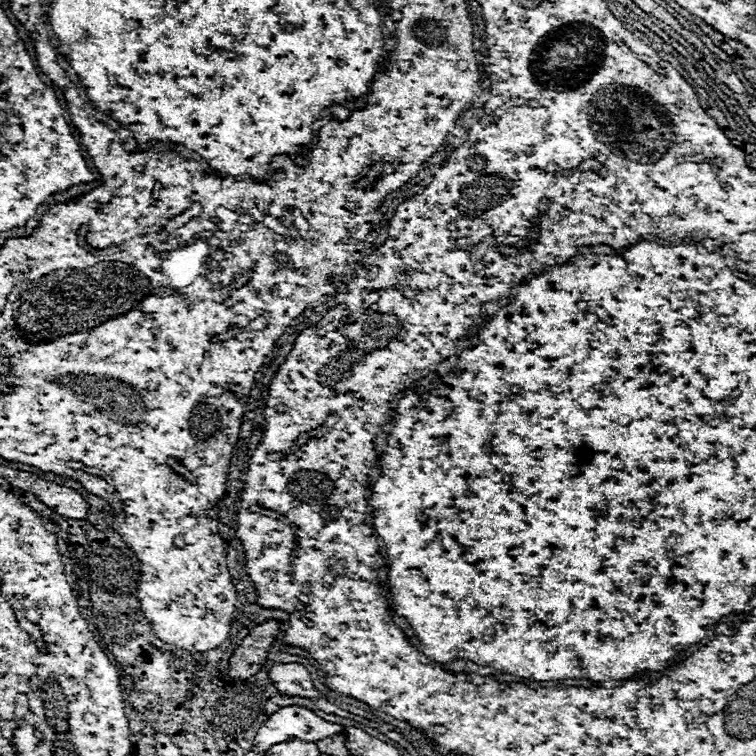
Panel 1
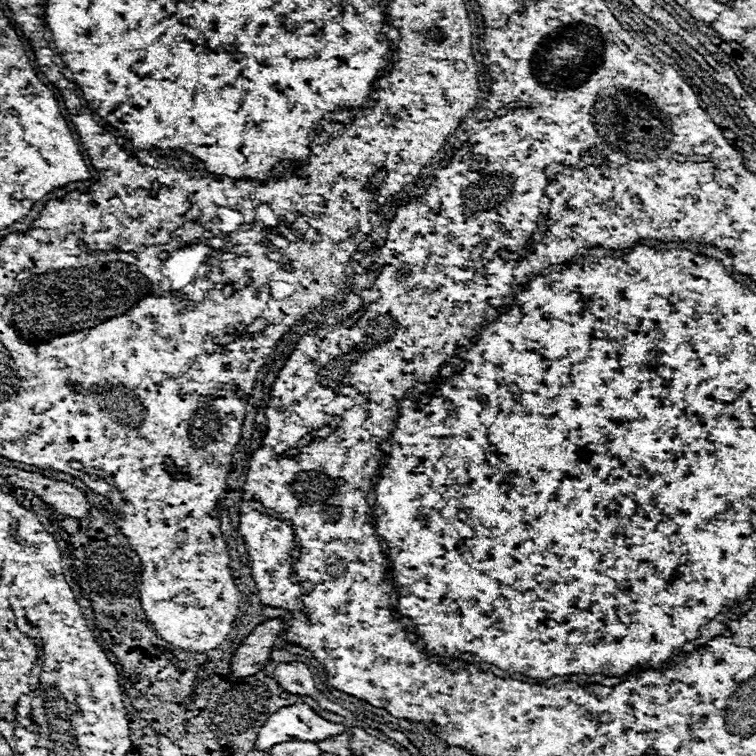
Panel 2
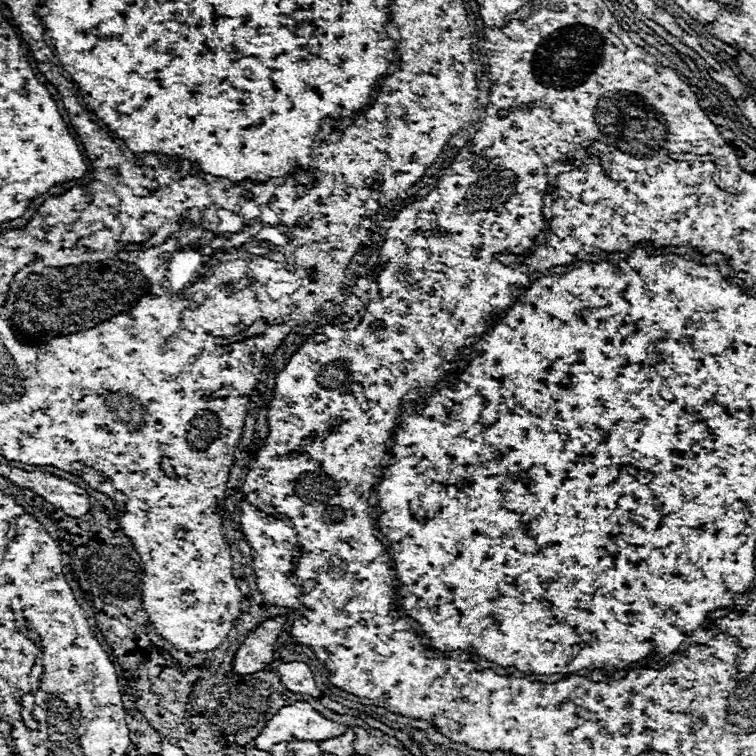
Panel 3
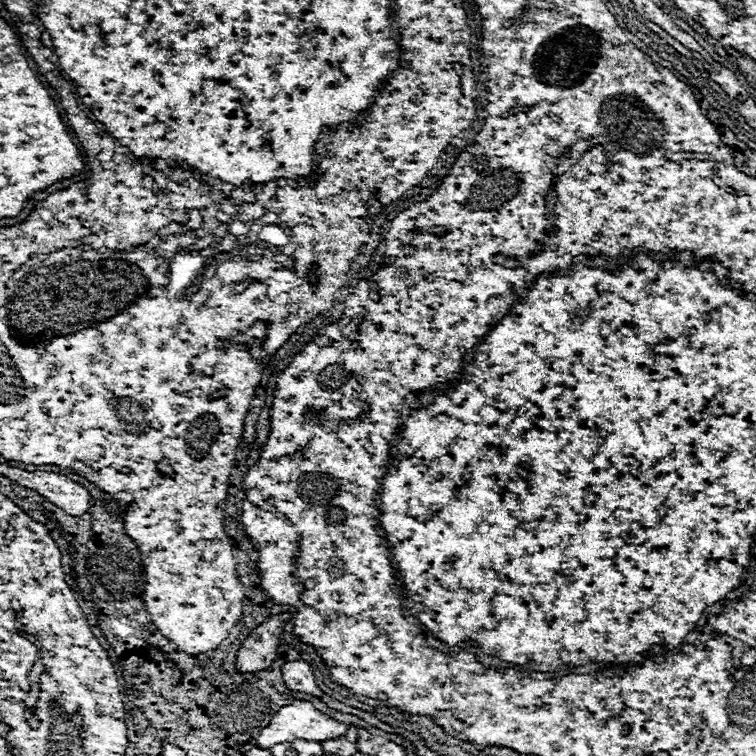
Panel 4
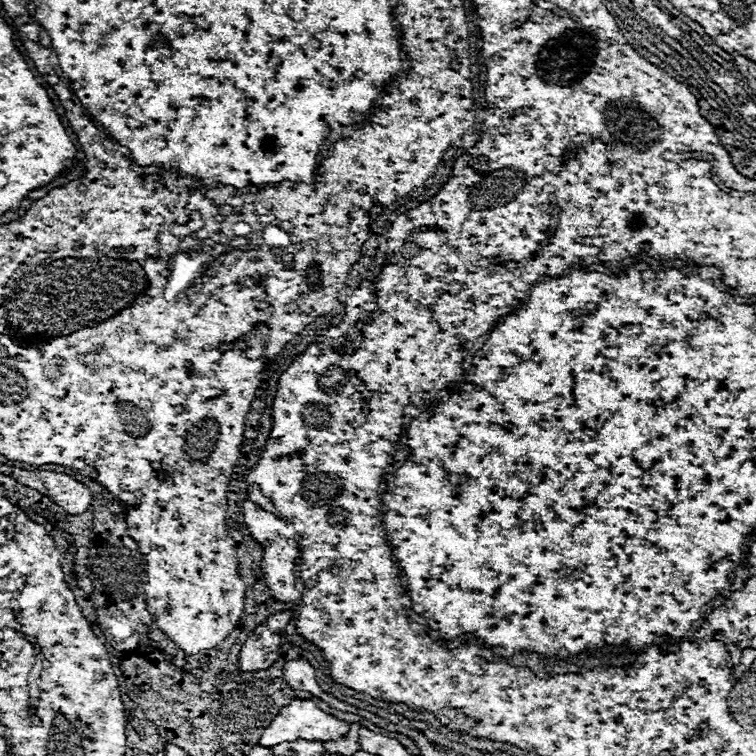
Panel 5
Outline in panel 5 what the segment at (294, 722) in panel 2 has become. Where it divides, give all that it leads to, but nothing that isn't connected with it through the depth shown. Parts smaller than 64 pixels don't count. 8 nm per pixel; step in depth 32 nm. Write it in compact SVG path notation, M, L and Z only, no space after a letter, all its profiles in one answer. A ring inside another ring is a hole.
M294 700L284 706L272 724L260 736L262 746L276 746L280 742L336 740L348 732L350 724L332 714L322 712L312 700Z

